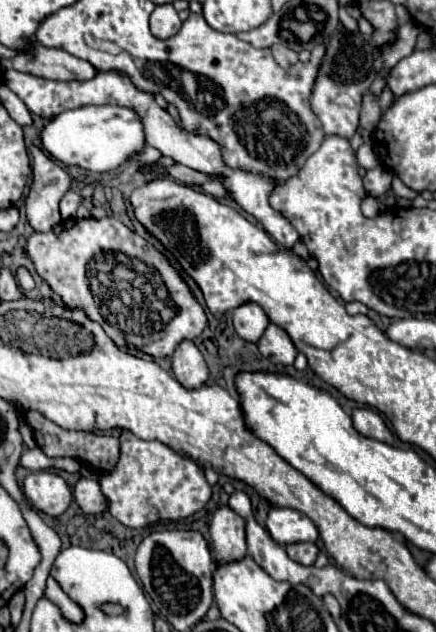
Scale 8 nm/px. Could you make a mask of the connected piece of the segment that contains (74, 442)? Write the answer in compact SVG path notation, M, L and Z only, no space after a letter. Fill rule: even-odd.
M26 411L24 413L24 421L30 425L32 433L34 433L34 441L36 445L48 455L48 457L56 457L56 455L64 455L64 457L72 457L76 461L80 461L84 467L88 467L90 471L98 473L98 475L106 475L110 473L116 463L118 463L118 455L120 455L120 441L114 435L100 435L94 431L68 431L58 427L56 423L52 423L50 419L46 419L42 413L38 411Z

